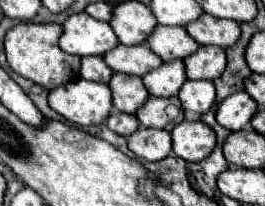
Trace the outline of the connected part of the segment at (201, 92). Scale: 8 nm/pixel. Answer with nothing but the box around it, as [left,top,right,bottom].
[179,81,215,115]

